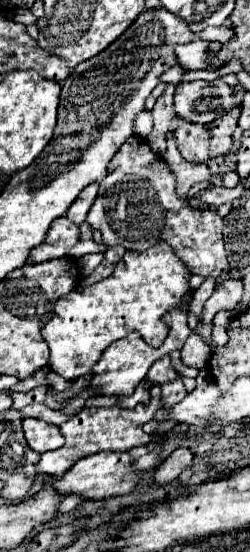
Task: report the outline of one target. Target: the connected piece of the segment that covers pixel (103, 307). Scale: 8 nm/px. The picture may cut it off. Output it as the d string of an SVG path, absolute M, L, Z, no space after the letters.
M166 241L144 253L124 253L110 277L58 299L54 317L42 329L42 337L50 347L52 371L66 381L76 381L92 371L106 347L132 331L140 333L148 345L160 347L170 331L162 317L188 303L190 275L190 267L174 255L174 249L170 249Z

